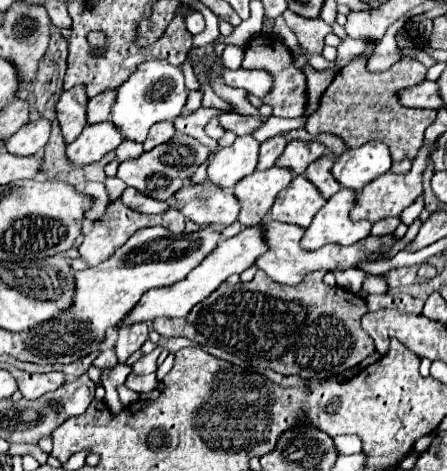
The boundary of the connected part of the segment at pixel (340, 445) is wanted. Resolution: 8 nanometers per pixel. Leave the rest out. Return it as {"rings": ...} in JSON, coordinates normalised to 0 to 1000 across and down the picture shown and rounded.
{"rings":[[[761,924],[747,932],[747,949],[756,966],[787,966],[787,962],[805,962],[805,932],[796,924]]]}

